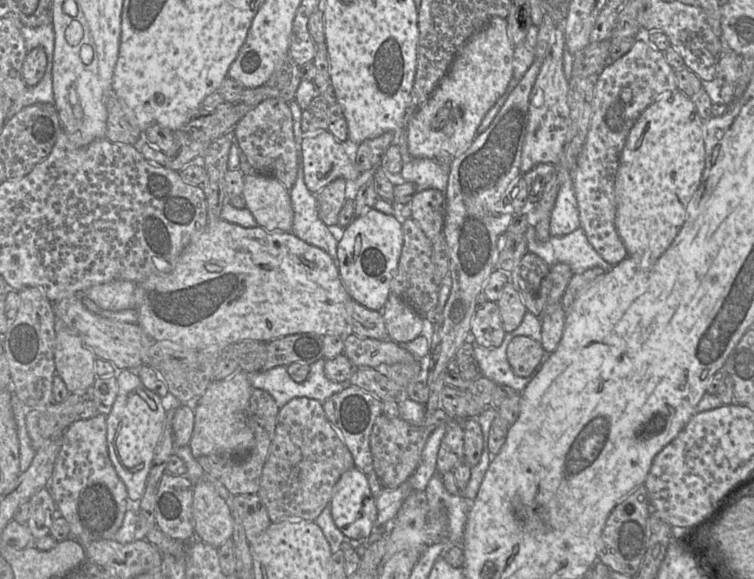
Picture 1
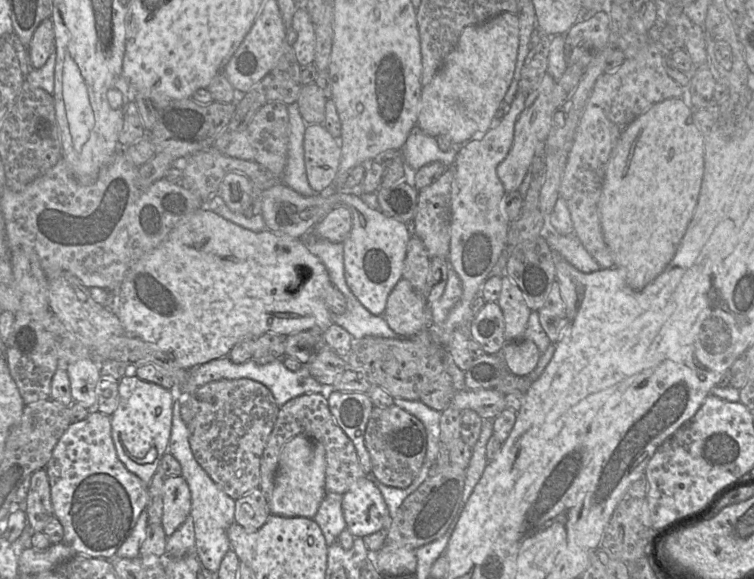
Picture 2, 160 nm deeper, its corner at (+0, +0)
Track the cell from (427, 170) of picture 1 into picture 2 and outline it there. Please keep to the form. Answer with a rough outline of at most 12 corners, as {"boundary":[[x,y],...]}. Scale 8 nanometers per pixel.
{"boundary":[[415,126],[401,152],[417,171],[434,161],[447,167],[458,150],[441,151],[436,137]]}

